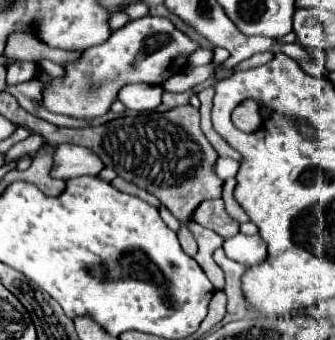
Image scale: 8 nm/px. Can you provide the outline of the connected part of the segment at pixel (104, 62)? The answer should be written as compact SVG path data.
M143 17L129 21L123 29L111 31L109 39L83 51L75 61L63 65L63 77L41 75L43 105L47 111L75 119L97 119L105 115L117 101L119 91L129 83L163 85L171 75L185 67L185 59L197 43L175 29L165 17Z

